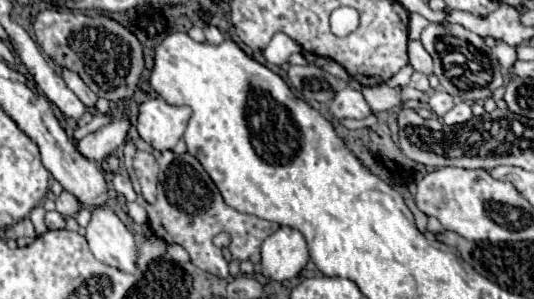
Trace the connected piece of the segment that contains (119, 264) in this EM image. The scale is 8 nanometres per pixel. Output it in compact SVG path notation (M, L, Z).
M110 207L92 209L92 221L86 227L86 241L94 257L104 265L126 273L138 271L136 241Z

